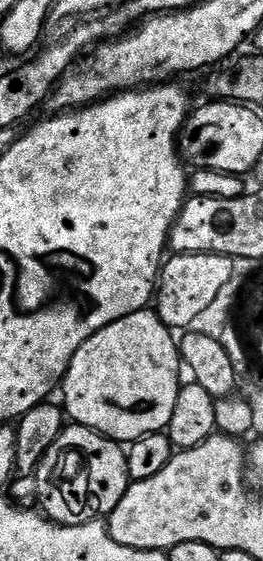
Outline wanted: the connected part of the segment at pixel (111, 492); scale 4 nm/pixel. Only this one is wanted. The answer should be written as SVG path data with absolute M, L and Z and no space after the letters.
M70 423L62 428L35 473L40 511L55 523L67 526L108 518L131 483L125 454L126 449L118 441L108 440L81 424Z

